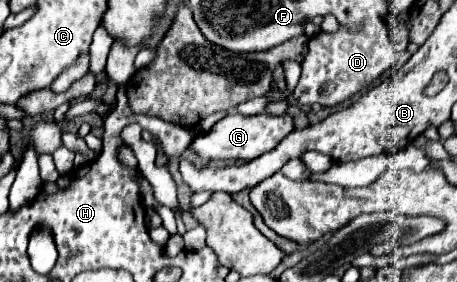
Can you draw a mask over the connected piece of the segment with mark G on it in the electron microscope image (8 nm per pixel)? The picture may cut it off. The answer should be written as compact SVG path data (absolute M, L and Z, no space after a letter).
M228 114L212 130L202 132L194 138L190 148L194 148L206 160L254 160L280 144L280 140L292 132L292 120L288 116L270 116L270 114L256 114L256 116L242 116L242 114Z

